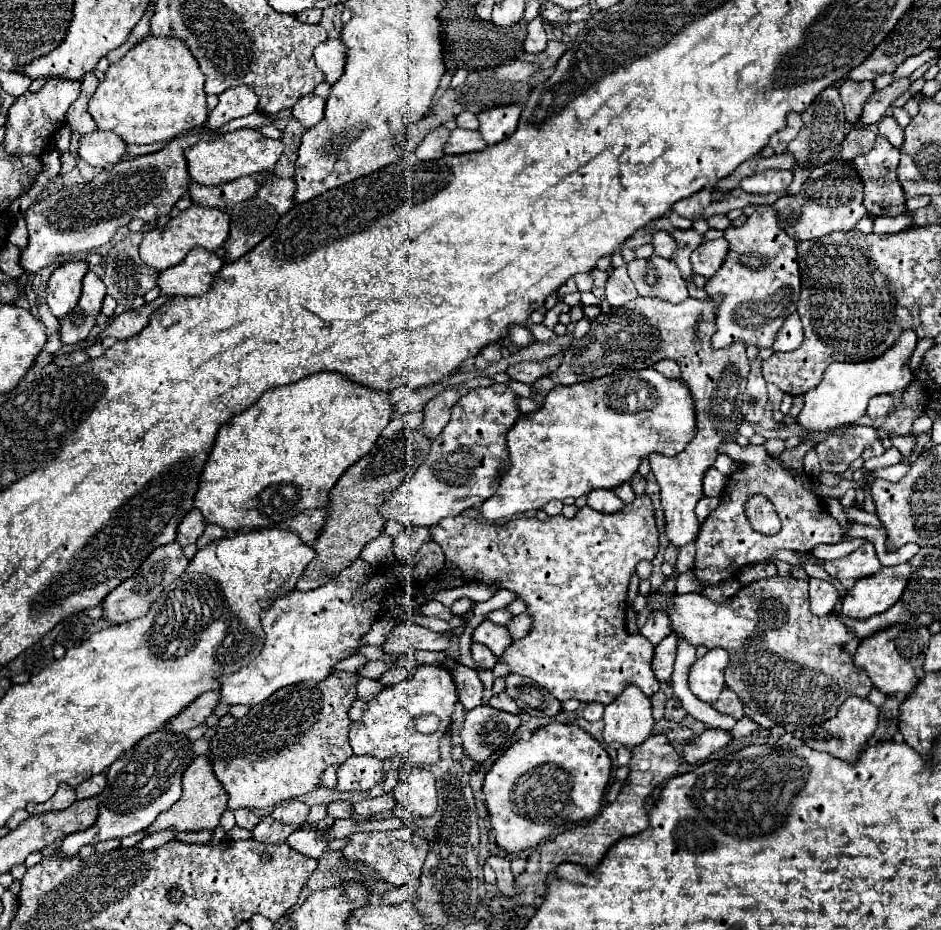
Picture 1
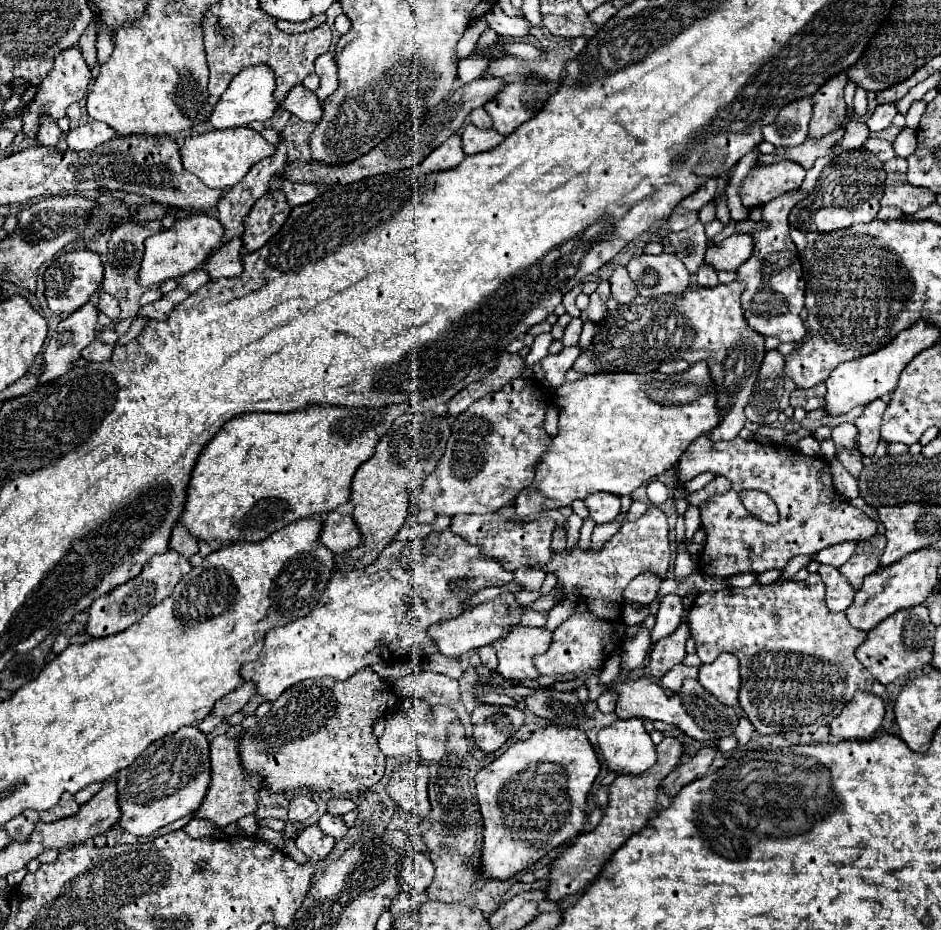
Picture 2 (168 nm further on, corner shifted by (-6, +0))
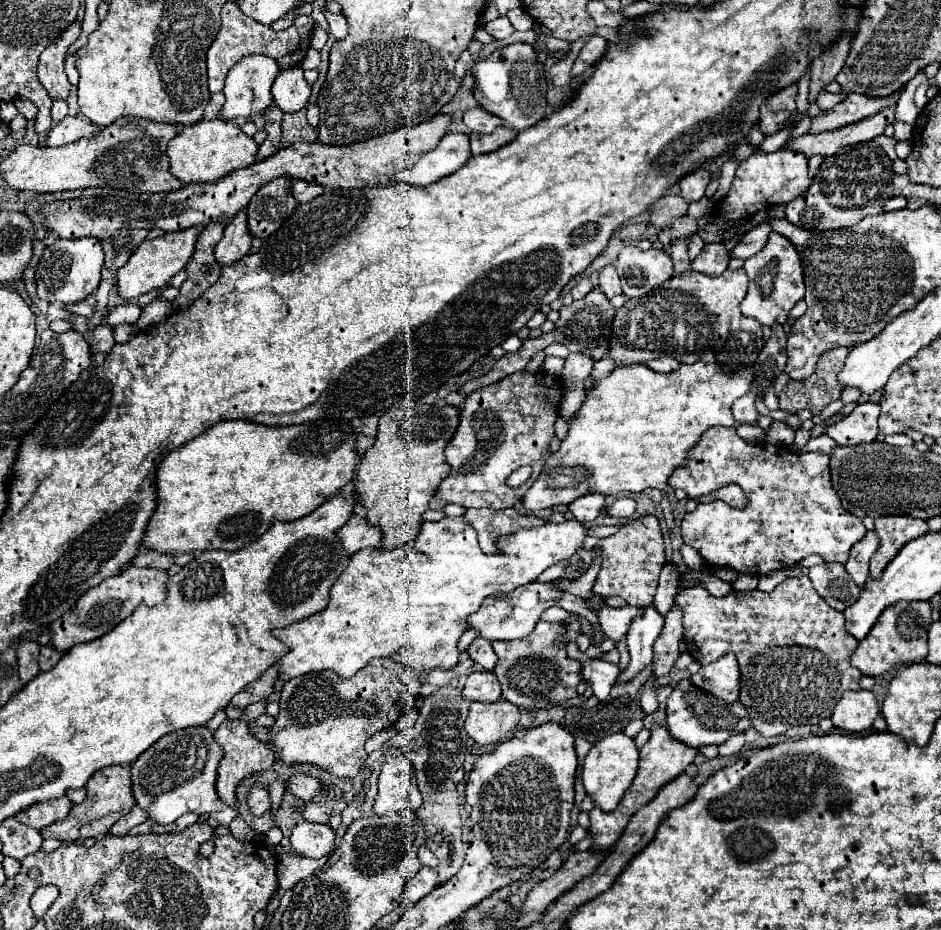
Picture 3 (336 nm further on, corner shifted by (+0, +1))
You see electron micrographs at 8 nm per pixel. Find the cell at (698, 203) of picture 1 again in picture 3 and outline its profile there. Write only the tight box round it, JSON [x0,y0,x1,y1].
[680,169,710,203]

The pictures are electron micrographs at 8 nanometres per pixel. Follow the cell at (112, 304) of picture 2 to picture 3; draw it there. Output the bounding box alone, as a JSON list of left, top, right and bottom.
[66,295,96,319]

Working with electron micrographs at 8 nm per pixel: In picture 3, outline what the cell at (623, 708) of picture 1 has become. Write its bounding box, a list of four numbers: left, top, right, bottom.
[582,733,638,813]

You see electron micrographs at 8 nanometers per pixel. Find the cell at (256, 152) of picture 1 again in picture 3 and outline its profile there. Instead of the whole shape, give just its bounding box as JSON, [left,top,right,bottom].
[166,119,258,183]

